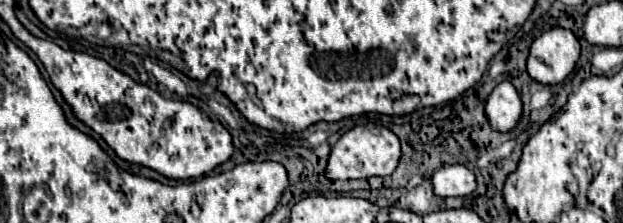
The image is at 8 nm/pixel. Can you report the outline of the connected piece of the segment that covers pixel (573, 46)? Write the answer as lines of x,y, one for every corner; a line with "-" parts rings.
562,27
544,31
530,45
528,75
544,85
556,85
568,77
580,57
576,35

